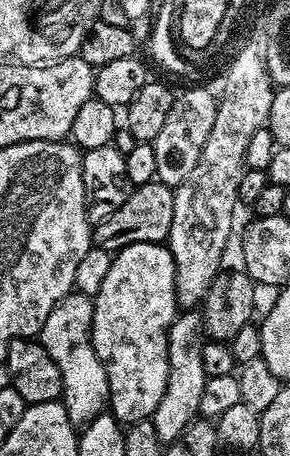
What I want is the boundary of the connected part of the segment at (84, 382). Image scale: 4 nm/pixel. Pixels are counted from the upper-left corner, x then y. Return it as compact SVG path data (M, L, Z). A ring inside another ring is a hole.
M72 292L60 300L48 312L44 328L40 335L42 347L56 360L62 377L61 403L65 406L71 422L85 424L91 422L97 414L107 409L110 400L110 385L106 375L106 366L94 347L92 332L92 312L94 300L91 295Z

